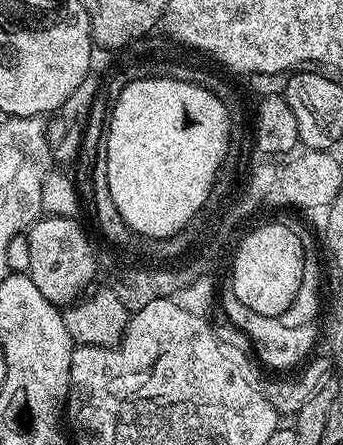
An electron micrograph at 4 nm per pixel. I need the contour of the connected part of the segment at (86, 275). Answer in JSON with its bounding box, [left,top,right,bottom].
[28,216,98,307]

